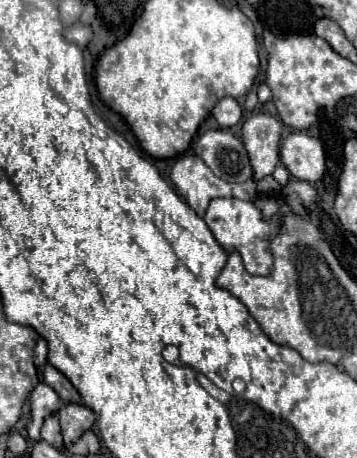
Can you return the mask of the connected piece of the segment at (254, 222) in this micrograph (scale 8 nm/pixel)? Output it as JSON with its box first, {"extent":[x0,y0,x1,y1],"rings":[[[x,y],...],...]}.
{"extent":[203,199,283,275],"rings":[[[213,199],[205,211],[203,221],[215,235],[215,239],[227,249],[227,251],[237,251],[243,257],[245,271],[251,275],[269,275],[273,271],[273,255],[271,255],[271,241],[273,237],[281,231],[283,223],[283,213],[275,213],[273,217],[265,219],[261,209],[255,205],[253,199],[241,201],[241,199]]]}

